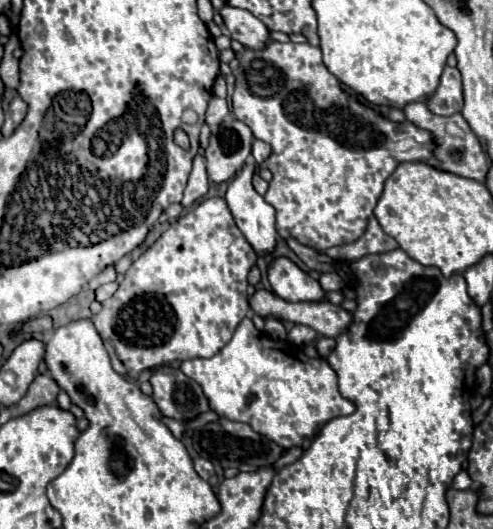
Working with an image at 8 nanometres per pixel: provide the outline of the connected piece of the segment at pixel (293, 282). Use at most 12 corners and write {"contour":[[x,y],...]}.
{"contour":[[275,259],[269,281],[289,303],[325,301],[325,291],[289,259]]}

